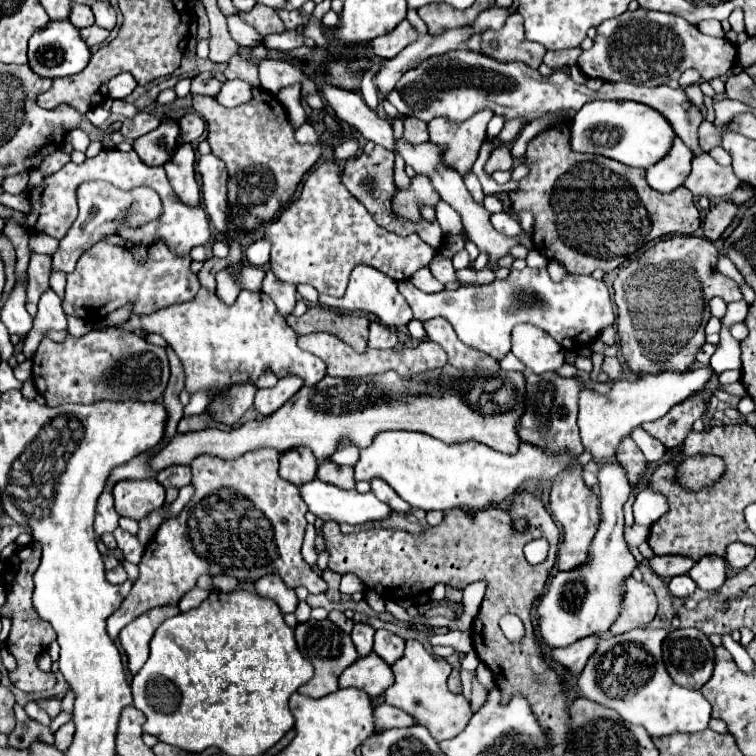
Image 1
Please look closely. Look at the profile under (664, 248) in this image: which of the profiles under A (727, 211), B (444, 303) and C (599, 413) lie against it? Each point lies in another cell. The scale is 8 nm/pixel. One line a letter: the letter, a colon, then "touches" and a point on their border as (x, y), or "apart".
A: touches (709, 240)
B: touches (614, 310)
C: touches (667, 371)

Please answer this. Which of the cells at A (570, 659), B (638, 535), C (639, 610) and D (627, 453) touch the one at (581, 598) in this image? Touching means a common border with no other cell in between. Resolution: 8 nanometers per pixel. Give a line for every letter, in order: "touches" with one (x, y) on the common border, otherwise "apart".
A: touches (579, 639)
B: touches (624, 536)
C: touches (621, 605)
D: touches (625, 472)

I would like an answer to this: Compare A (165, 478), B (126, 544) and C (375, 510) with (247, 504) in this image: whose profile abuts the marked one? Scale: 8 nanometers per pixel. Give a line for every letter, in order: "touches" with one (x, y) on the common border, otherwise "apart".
A: touches (191, 473)
B: touches (142, 555)
C: touches (302, 498)

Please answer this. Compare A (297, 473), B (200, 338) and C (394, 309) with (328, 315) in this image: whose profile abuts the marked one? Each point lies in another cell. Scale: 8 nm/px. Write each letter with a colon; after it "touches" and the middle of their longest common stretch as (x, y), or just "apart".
A: apart
B: touches (290, 325)
C: touches (359, 312)

